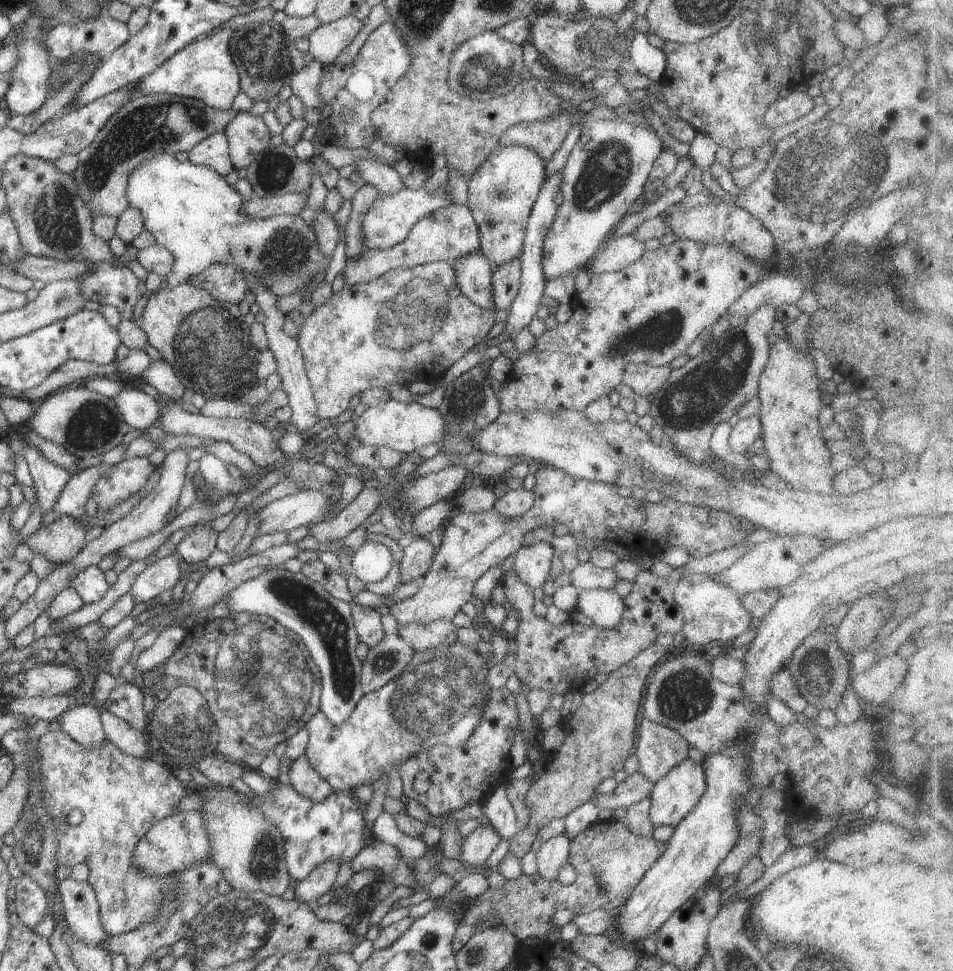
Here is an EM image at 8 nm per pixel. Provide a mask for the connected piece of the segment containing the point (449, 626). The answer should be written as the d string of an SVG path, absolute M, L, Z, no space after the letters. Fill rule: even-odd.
M444 619L432 621L428 626L410 623L400 625L396 633L409 642L414 651L423 651L438 645L450 646L458 641L457 629L452 622Z

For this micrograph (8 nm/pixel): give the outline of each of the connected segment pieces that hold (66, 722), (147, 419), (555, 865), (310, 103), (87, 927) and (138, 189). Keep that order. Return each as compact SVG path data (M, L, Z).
M94 704L76 705L65 710L57 718L62 731L67 732L76 743L90 748L108 742L101 721L101 712Z
M126 388L114 400L132 429L148 429L161 414L157 400L143 391Z
M566 834L545 838L537 850L536 860L539 875L546 880L556 881L558 873L569 862L571 840Z
M314 60L308 61L294 73L294 76L291 76L289 85L293 94L298 96L307 108L324 106L323 98L319 93L322 71L323 64Z
M68 877L58 882L57 892L63 904L63 918L73 937L80 943L102 948L110 935L104 930L93 886Z
M166 153L158 155L149 161L144 161L139 167L131 171L127 182L127 199L129 200L130 207L139 208L142 211L145 229L152 232L157 244L170 250L174 257L170 274L162 277L162 283L158 284L153 291L157 291L160 287L165 287L166 285L175 287L182 283L188 283L190 278L195 277L211 264L220 263L221 265L232 265L240 272L243 271L242 274L249 273L260 285L269 288L278 298L282 298L282 296L289 294L300 294L300 290L306 284L310 284L318 272L326 271L328 262L332 257L330 256L329 258L321 251L313 226L309 225L301 215L274 215L265 219L255 219L253 216L243 213L243 204L246 202L246 199L218 171L204 165L192 164L190 161L179 162L175 156L167 155Z

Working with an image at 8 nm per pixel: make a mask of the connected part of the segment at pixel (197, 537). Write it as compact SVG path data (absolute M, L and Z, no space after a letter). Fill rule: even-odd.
M198 523L187 527L187 534L177 544L176 551L180 558L190 565L206 560L217 547L219 532L206 523Z

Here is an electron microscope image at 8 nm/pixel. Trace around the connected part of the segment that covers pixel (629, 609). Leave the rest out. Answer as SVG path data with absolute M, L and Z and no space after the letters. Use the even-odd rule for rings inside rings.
M514 569L503 574L501 584L507 600L520 616L517 631L512 636L516 644L513 672L521 684L531 689L542 689L551 696L561 694L564 697L572 688L576 688L578 682L582 684L592 680L596 674L610 674L656 643L658 636L664 633L675 635L684 624L682 609L673 593L675 583L670 578L656 575L650 569L640 571L634 578L630 593L623 598L620 623L611 629L594 624L582 625L573 619L556 626L536 616L533 611L533 588L520 580Z

